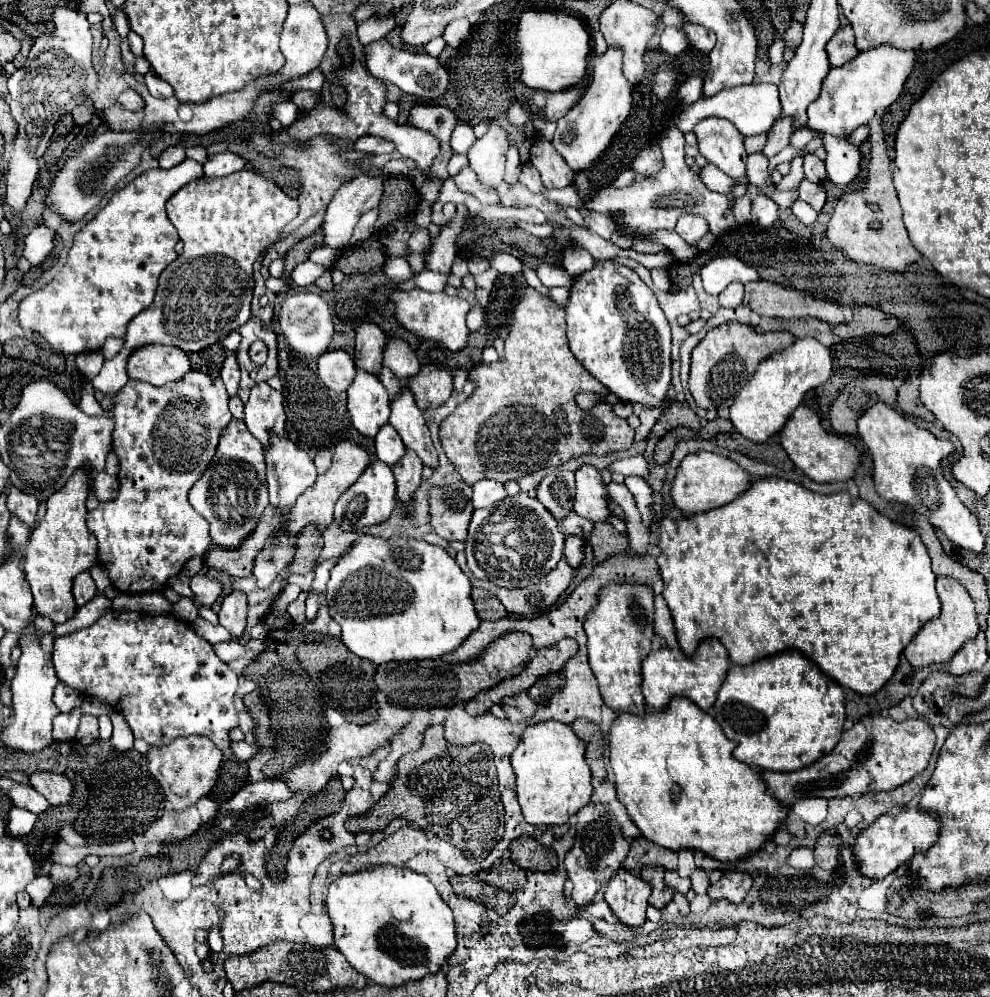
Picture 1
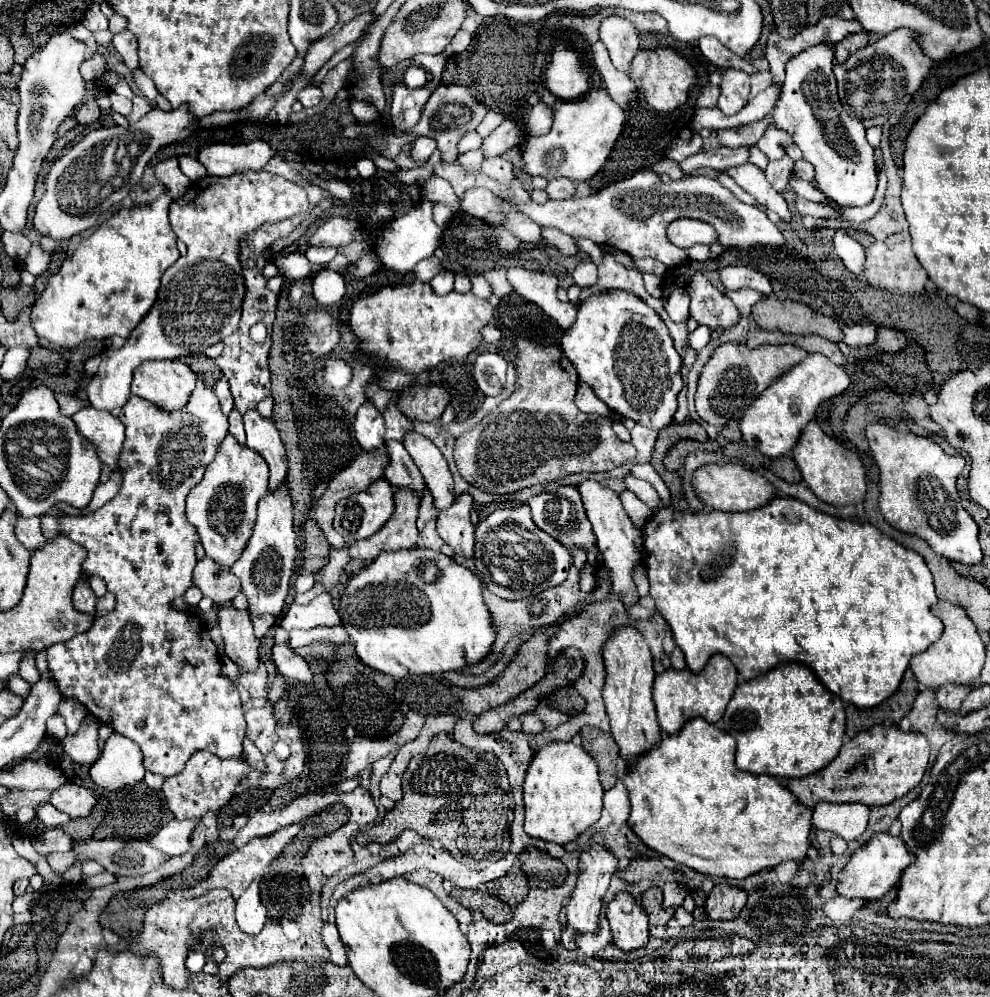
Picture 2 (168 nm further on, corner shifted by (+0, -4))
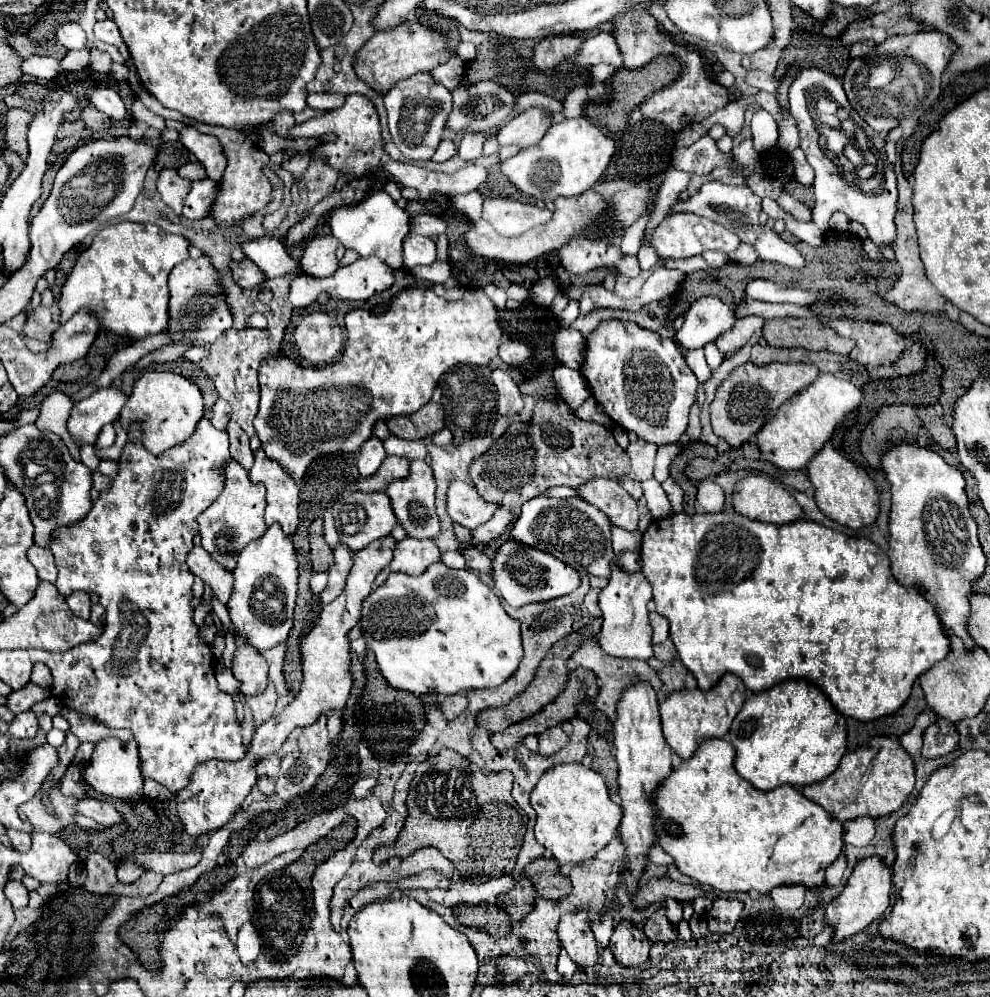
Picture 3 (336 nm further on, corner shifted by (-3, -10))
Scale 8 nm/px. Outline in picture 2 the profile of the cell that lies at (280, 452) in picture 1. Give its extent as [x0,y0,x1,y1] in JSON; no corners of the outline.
[230,486,296,618]

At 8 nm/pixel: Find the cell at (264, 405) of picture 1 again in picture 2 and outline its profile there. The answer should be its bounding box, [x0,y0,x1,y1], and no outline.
[244,410,288,492]

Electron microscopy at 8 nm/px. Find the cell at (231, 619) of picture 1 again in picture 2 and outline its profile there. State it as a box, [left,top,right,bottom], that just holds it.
[218,606,260,672]

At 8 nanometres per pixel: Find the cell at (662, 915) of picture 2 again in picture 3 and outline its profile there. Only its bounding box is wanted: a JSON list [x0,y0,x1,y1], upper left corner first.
[643,918,677,942]

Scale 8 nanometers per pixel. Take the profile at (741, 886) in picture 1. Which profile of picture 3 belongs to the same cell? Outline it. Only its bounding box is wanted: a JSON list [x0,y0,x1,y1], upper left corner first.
[705,898,743,934]

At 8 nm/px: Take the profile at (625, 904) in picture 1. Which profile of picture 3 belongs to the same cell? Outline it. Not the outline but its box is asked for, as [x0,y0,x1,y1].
[609,920,651,968]

